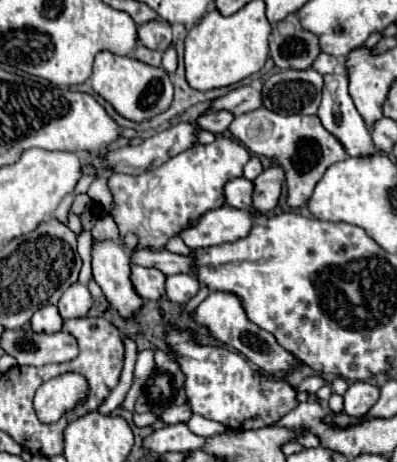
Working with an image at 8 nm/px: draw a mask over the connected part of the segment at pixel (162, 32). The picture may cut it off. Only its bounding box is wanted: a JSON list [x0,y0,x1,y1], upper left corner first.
[138,19,172,51]

